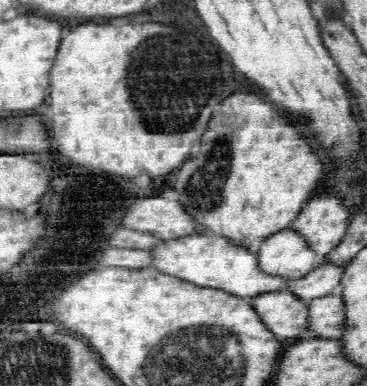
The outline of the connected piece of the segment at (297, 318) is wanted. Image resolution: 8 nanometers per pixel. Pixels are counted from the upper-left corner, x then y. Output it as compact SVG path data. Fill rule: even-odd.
M274 290L251 297L249 306L274 339L294 339L306 331L307 304L296 301L289 290Z

